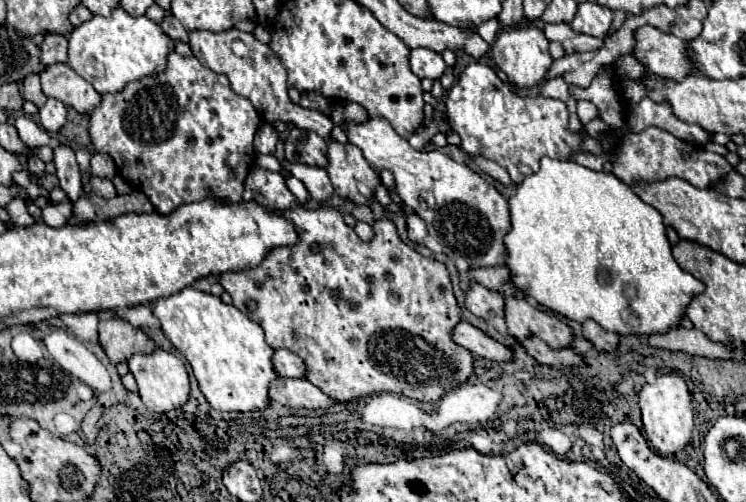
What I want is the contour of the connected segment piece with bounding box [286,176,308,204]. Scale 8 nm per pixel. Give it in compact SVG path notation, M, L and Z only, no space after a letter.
M290 176L290 178L286 178L286 186L288 186L290 192L298 198L300 204L306 204L306 202L308 202L308 190L304 188L304 184L302 184L300 180L296 180L294 176Z

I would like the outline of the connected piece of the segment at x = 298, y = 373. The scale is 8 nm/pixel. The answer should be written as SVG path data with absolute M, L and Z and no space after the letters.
M290 350L274 352L274 368L282 378L306 378L306 364Z

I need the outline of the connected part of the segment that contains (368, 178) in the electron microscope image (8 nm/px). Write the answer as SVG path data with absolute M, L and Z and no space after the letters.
M328 144L328 176L336 194L354 204L372 204L374 190L380 184L378 172L366 162L360 148L354 144Z

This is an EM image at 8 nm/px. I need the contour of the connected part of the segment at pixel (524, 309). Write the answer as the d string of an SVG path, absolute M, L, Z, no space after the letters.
M506 298L506 324L518 340L536 336L554 350L572 348L574 344L574 332L566 322L538 310L526 298Z

